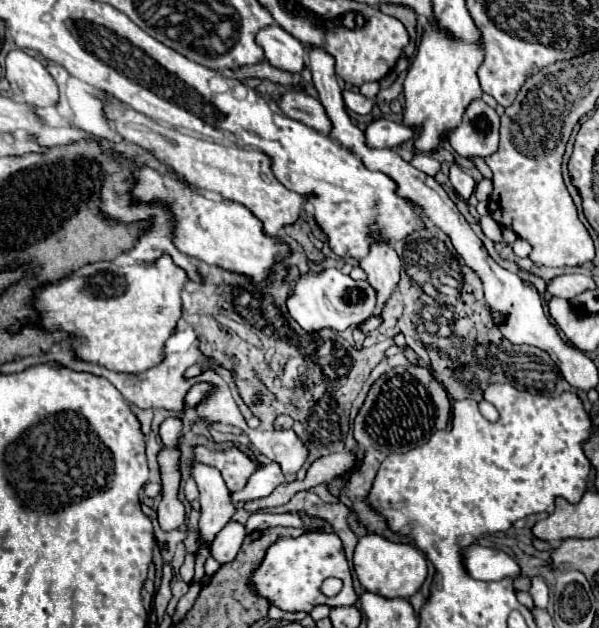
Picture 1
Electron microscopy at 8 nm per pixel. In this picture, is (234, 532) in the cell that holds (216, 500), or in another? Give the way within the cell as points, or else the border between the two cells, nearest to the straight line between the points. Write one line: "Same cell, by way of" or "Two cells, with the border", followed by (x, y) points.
Two cells, with the border (209, 545), (212, 544), (212, 540), (217, 536), (217, 533), (220, 533), (221, 529), (224, 529), (224, 526), (228, 524), (230, 520), (232, 520)

